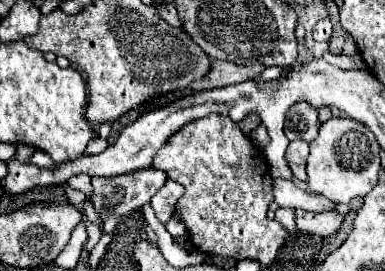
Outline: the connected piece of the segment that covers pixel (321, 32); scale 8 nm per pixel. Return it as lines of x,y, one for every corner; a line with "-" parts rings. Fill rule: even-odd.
327,17
316,23
316,25
313,28
312,37
316,42
328,42
331,33
333,33
333,26
330,18
-
329,27
332,27
332,30
330,32

